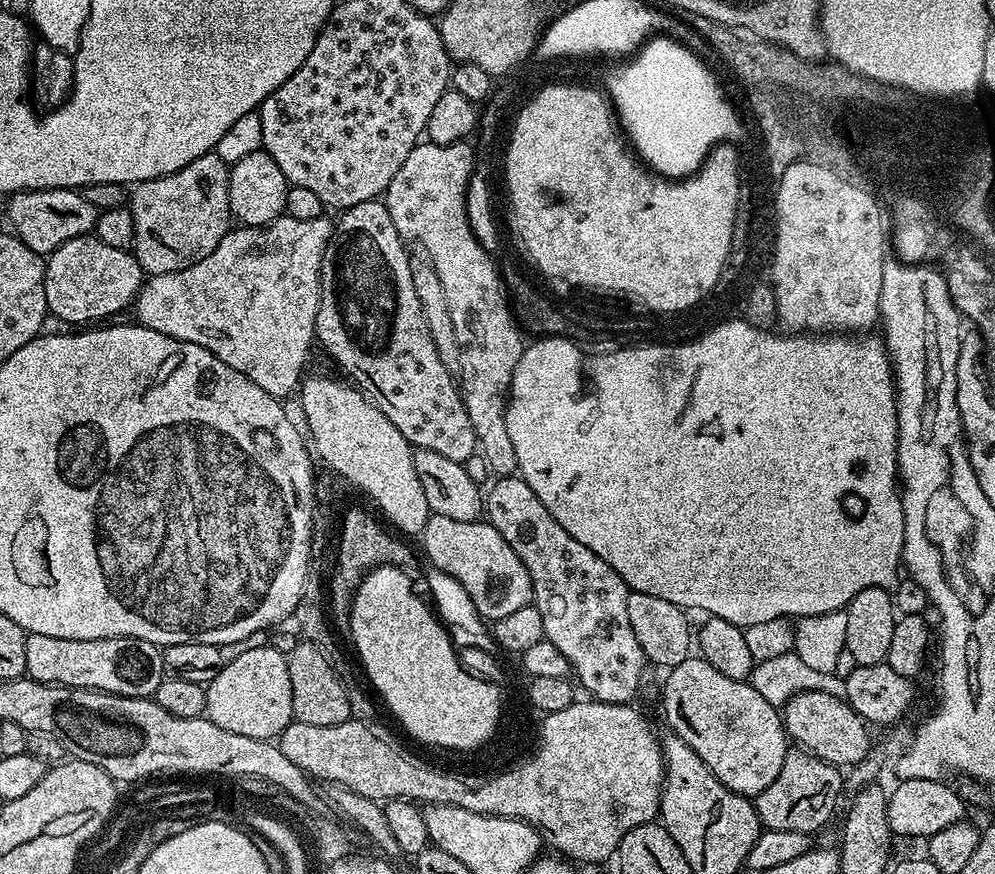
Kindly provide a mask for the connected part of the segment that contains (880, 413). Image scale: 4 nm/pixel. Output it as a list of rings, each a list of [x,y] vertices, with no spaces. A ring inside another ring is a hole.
[[[738,330],[738,334],[720,334],[720,332],[714,332],[714,333],[713,333],[713,334],[712,334],[712,337],[711,337],[711,338],[709,338],[709,339],[708,339],[708,340],[704,340],[704,348],[670,348],[670,350],[672,350],[672,356],[662,356],[662,354],[658,354],[658,348],[656,348],[656,354],[654,354],[654,356],[650,356],[650,352],[648,352],[648,351],[647,351],[647,350],[644,350],[644,349],[642,349],[642,350],[641,350],[641,351],[640,351],[640,352],[639,352],[639,354],[635,354],[635,352],[633,352],[633,350],[632,350],[632,349],[631,349],[631,347],[630,347],[630,346],[623,346],[623,348],[620,348],[620,349],[618,349],[618,350],[617,350],[617,352],[612,352],[612,353],[610,353],[610,354],[609,354],[609,356],[604,356],[604,357],[602,357],[602,358],[601,358],[601,360],[596,360],[596,361],[594,361],[594,362],[593,362],[593,364],[592,364],[592,365],[590,365],[590,366],[589,366],[589,368],[584,368],[584,356],[583,356],[583,354],[582,354],[582,353],[580,353],[580,348],[579,348],[579,346],[578,346],[578,345],[576,345],[576,344],[575,344],[575,342],[574,342],[574,341],[575,341],[575,339],[572,339],[572,338],[565,338],[565,337],[562,337],[562,336],[545,336],[545,337],[543,337],[543,338],[536,338],[536,339],[533,339],[533,340],[532,340],[532,341],[531,341],[531,342],[532,342],[532,343],[533,343],[533,344],[531,344],[531,343],[529,343],[529,344],[528,344],[528,345],[527,345],[527,347],[525,347],[525,349],[524,349],[524,353],[522,353],[522,354],[521,354],[521,355],[520,355],[520,357],[519,357],[519,358],[518,358],[518,366],[514,366],[514,374],[513,374],[513,375],[512,375],[512,386],[511,386],[511,389],[510,389],[510,395],[509,395],[509,398],[508,398],[508,402],[507,402],[507,404],[505,404],[505,405],[504,405],[504,417],[505,417],[505,418],[506,418],[506,431],[507,431],[507,432],[508,432],[508,433],[510,433],[510,443],[511,443],[511,444],[513,444],[513,446],[514,446],[514,458],[515,458],[515,459],[516,459],[516,472],[517,472],[517,473],[518,473],[518,475],[519,475],[519,476],[520,476],[520,477],[521,477],[521,478],[523,478],[523,479],[524,479],[524,481],[525,481],[525,482],[526,482],[526,486],[530,486],[530,490],[534,490],[534,494],[535,494],[535,495],[536,495],[536,497],[537,497],[537,498],[538,498],[538,502],[542,502],[542,506],[546,506],[546,510],[550,510],[550,514],[554,514],[554,518],[555,518],[555,519],[556,519],[556,521],[557,521],[557,522],[558,522],[558,526],[562,526],[562,530],[566,530],[566,531],[567,531],[567,532],[568,532],[568,533],[570,533],[570,535],[572,535],[572,536],[573,536],[573,537],[574,537],[574,538],[578,538],[578,542],[582,542],[582,546],[586,546],[586,547],[587,547],[587,548],[589,548],[589,549],[590,549],[590,550],[594,550],[594,554],[598,554],[598,558],[602,558],[602,562],[606,562],[606,563],[607,563],[607,564],[608,564],[608,565],[610,565],[610,566],[611,566],[611,568],[613,568],[613,570],[615,570],[615,572],[617,572],[617,573],[618,573],[618,575],[620,575],[620,576],[621,576],[621,577],[622,577],[622,578],[623,578],[623,580],[625,580],[625,581],[626,581],[626,583],[627,583],[627,584],[628,584],[628,586],[629,586],[629,589],[631,589],[631,591],[634,591],[634,592],[641,592],[641,593],[642,593],[642,594],[654,594],[654,598],[666,598],[666,602],[674,602],[674,603],[675,603],[675,604],[676,604],[676,605],[678,605],[678,607],[680,607],[680,608],[682,608],[682,609],[685,609],[685,610],[691,610],[691,608],[701,608],[701,610],[702,610],[702,611],[704,611],[704,614],[707,614],[707,615],[708,615],[708,616],[717,616],[717,617],[718,617],[718,618],[722,618],[722,619],[723,619],[723,620],[725,620],[725,621],[726,621],[726,622],[730,622],[730,623],[731,623],[731,624],[737,624],[737,625],[738,625],[738,627],[739,627],[739,628],[743,628],[743,629],[748,629],[748,628],[750,628],[750,627],[752,627],[752,626],[754,626],[754,624],[755,624],[755,623],[760,623],[760,622],[770,622],[770,620],[771,620],[771,619],[778,619],[778,618],[780,618],[780,617],[785,617],[785,618],[793,618],[793,617],[792,617],[792,616],[796,616],[796,617],[795,617],[795,618],[803,618],[803,617],[806,617],[806,616],[821,616],[821,615],[822,615],[822,614],[826,614],[826,613],[827,613],[827,612],[838,612],[838,611],[841,611],[841,610],[844,610],[844,609],[847,609],[847,607],[848,607],[848,604],[849,604],[849,602],[850,602],[850,601],[852,601],[852,599],[853,599],[853,598],[854,598],[854,594],[858,594],[858,593],[859,593],[859,592],[861,592],[861,591],[862,591],[862,590],[866,590],[866,589],[867,589],[867,588],[878,588],[878,587],[881,587],[881,586],[888,586],[888,585],[891,585],[891,584],[892,584],[892,583],[893,583],[893,581],[895,581],[895,580],[896,580],[896,579],[897,579],[897,576],[896,576],[896,571],[898,571],[898,570],[899,570],[899,571],[901,571],[901,568],[902,568],[902,557],[903,557],[903,554],[904,554],[904,501],[903,501],[903,499],[902,499],[902,492],[901,492],[901,489],[900,489],[900,488],[899,488],[899,487],[898,487],[898,469],[897,469],[897,466],[896,466],[896,447],[897,447],[897,446],[898,446],[898,426],[897,426],[897,425],[896,425],[896,393],[897,393],[897,390],[896,390],[896,385],[895,385],[895,383],[894,383],[894,365],[893,365],[893,363],[892,363],[892,361],[891,361],[891,360],[889,360],[889,359],[888,359],[888,350],[887,350],[887,347],[886,347],[886,345],[885,345],[885,343],[884,343],[884,341],[883,341],[883,339],[881,339],[881,337],[880,337],[880,336],[879,336],[879,335],[876,335],[876,336],[872,336],[872,335],[873,335],[873,334],[816,334],[816,335],[812,335],[812,334],[799,334],[799,335],[798,335],[798,336],[797,336],[797,338],[796,338],[796,339],[795,339],[795,340],[758,340],[758,342],[754,342],[754,344],[752,344],[752,340],[750,340],[750,332],[740,332],[740,330]]]

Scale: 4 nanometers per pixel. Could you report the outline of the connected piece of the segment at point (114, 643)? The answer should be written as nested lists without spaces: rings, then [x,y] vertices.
[[[45,632],[26,635],[26,673],[43,684],[89,688],[130,698],[155,697],[158,686],[166,678],[163,651],[142,638],[71,640],[47,636]]]

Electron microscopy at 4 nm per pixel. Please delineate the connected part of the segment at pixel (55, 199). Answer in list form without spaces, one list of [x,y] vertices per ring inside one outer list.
[[[39,188],[29,192],[14,192],[7,197],[8,220],[11,231],[41,254],[52,252],[62,242],[70,242],[79,236],[87,236],[95,229],[98,209],[86,202],[83,191],[75,188]]]

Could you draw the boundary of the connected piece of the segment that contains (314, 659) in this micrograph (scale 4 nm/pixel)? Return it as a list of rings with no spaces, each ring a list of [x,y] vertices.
[[[300,642],[287,655],[290,674],[290,694],[292,695],[292,715],[296,720],[306,722],[306,726],[338,726],[353,719],[349,685],[340,681],[338,673],[332,669],[329,657],[316,644]]]

